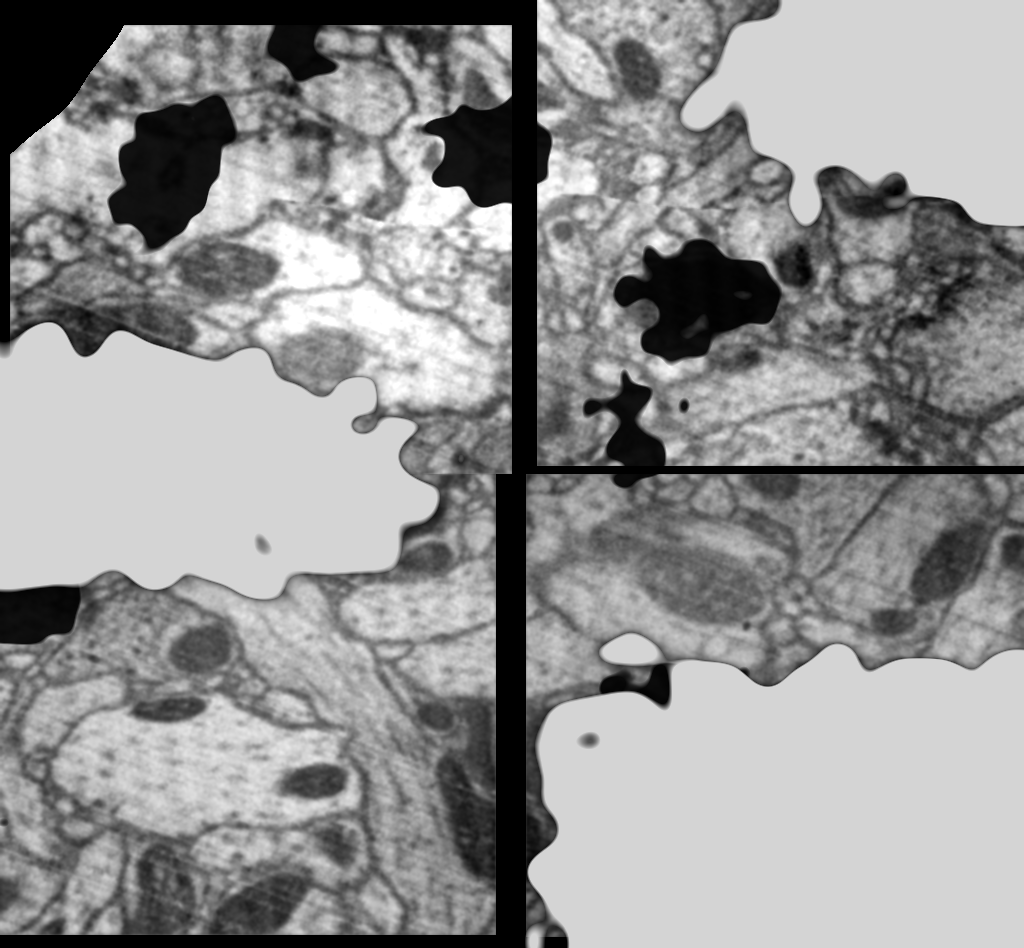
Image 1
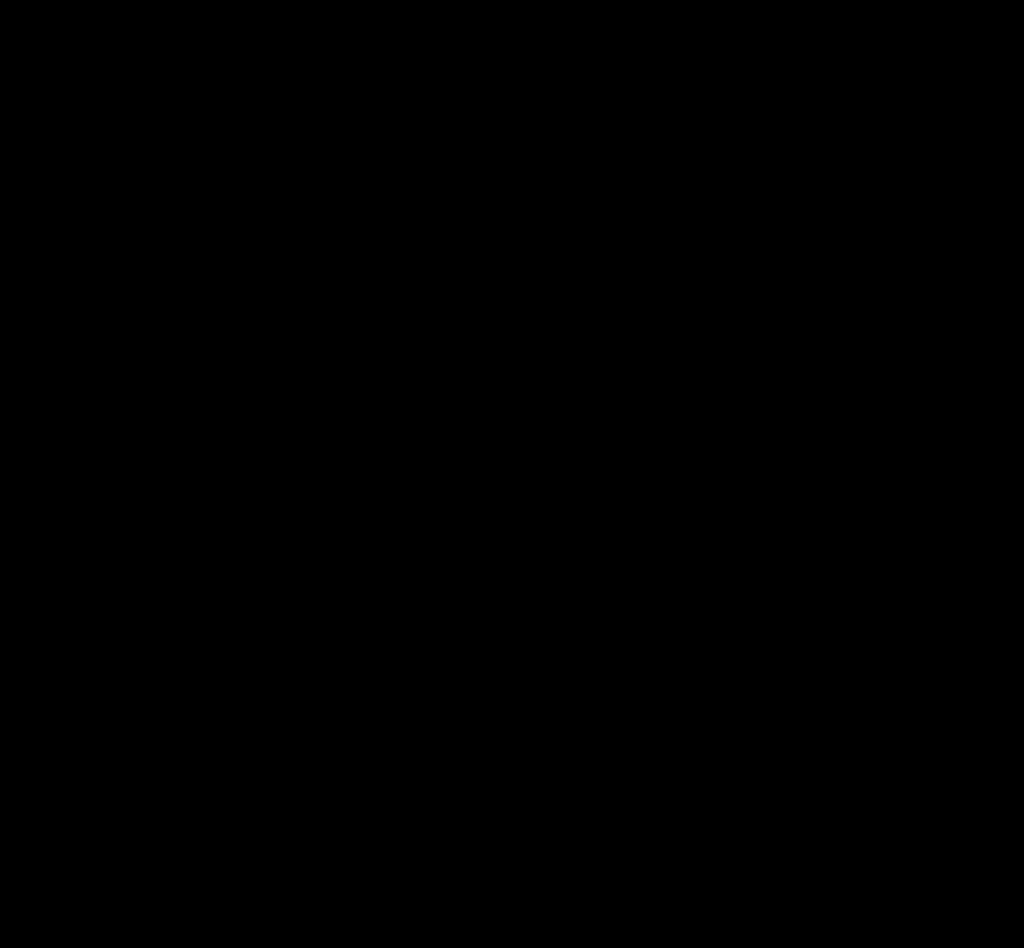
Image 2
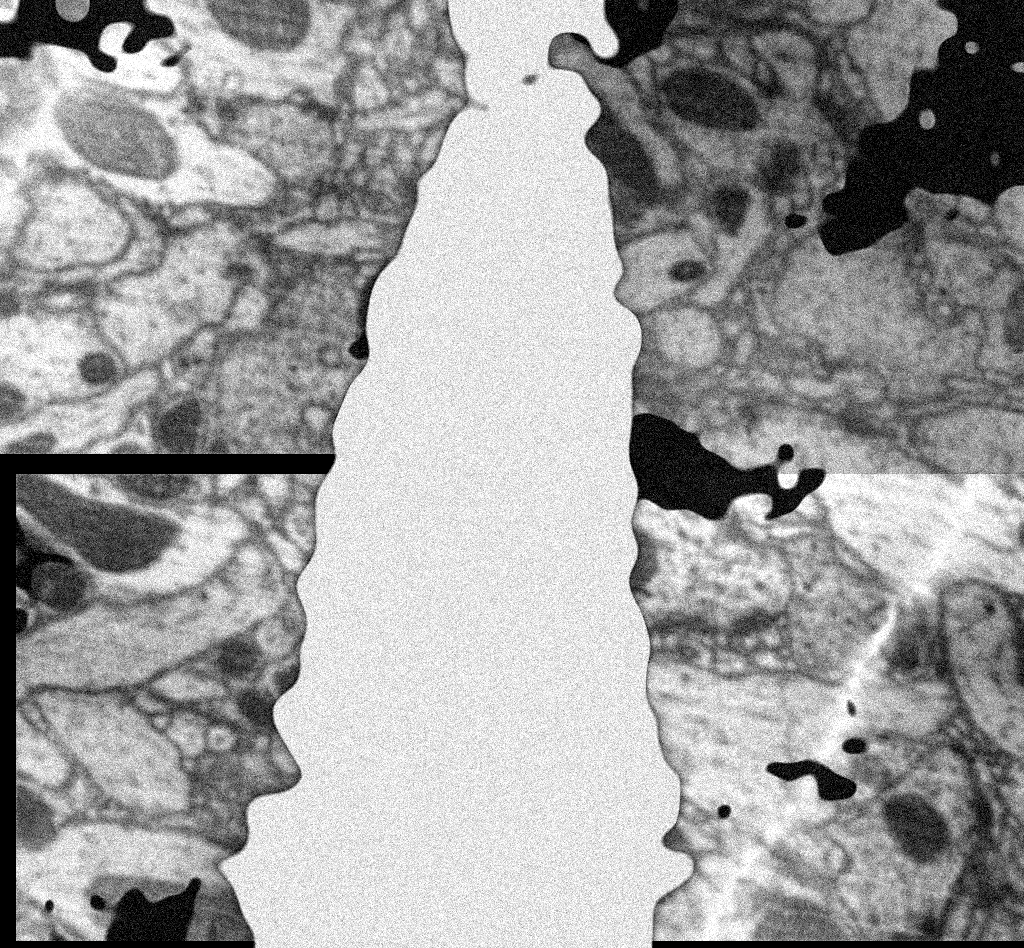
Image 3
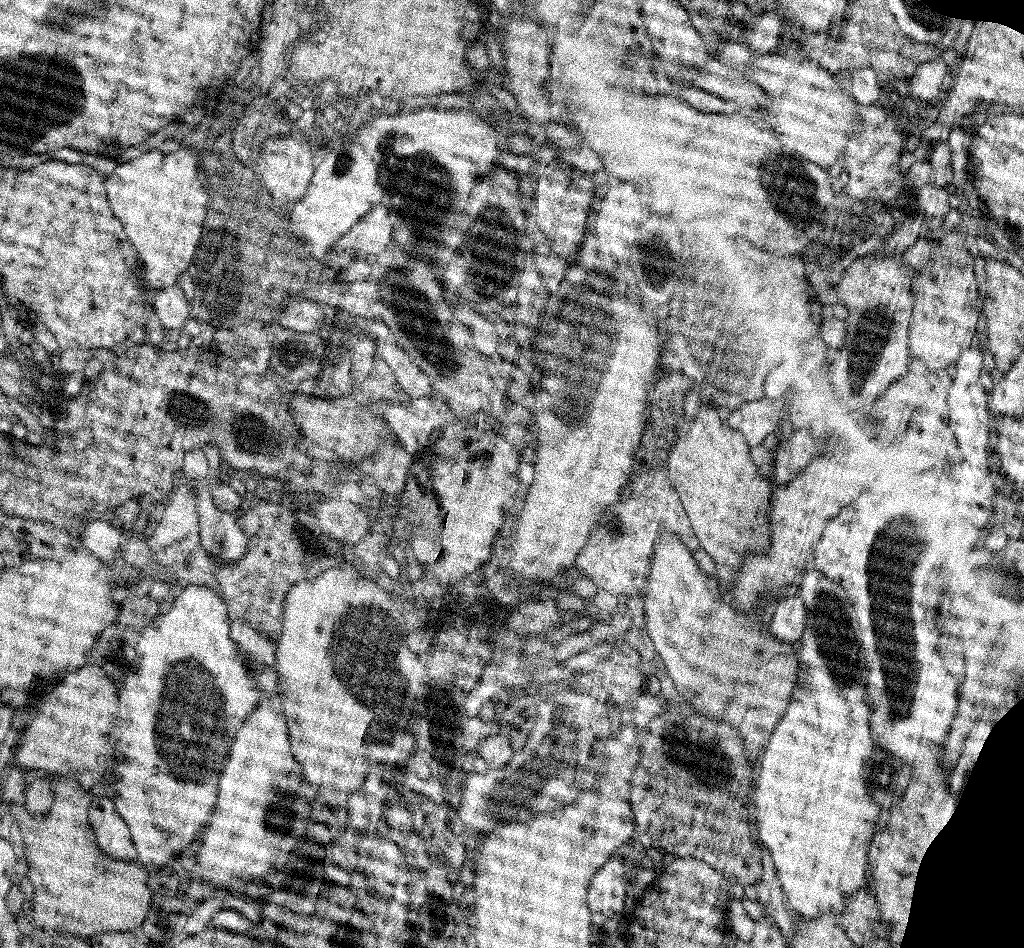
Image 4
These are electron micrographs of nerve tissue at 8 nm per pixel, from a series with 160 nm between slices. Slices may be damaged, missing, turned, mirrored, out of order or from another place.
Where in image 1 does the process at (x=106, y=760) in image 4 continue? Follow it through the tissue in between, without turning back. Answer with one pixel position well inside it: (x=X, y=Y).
(x=370, y=98)

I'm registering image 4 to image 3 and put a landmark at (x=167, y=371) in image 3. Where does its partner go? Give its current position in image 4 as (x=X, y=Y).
(x=2, y=564)

